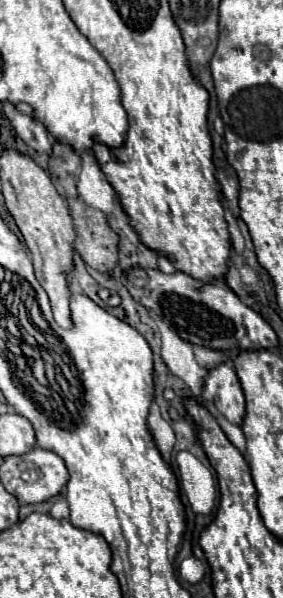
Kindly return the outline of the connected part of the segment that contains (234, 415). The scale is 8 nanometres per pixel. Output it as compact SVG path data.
M221 364L219 368L211 370L203 382L203 398L211 402L231 424L243 424L245 398L233 368Z

